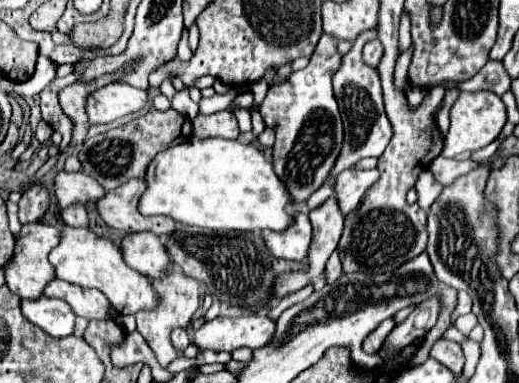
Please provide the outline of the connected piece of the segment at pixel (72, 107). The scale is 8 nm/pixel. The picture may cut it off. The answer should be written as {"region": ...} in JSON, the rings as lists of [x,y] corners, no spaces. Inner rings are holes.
{"region":[[[105,75],[101,79],[95,79],[91,83],[71,83],[67,85],[61,93],[59,93],[59,103],[63,107],[63,111],[71,117],[75,129],[73,129],[73,137],[71,137],[71,145],[79,145],[85,139],[85,133],[89,129],[87,123],[87,113],[85,113],[85,99],[91,91],[107,85],[115,81],[115,75]]]}

